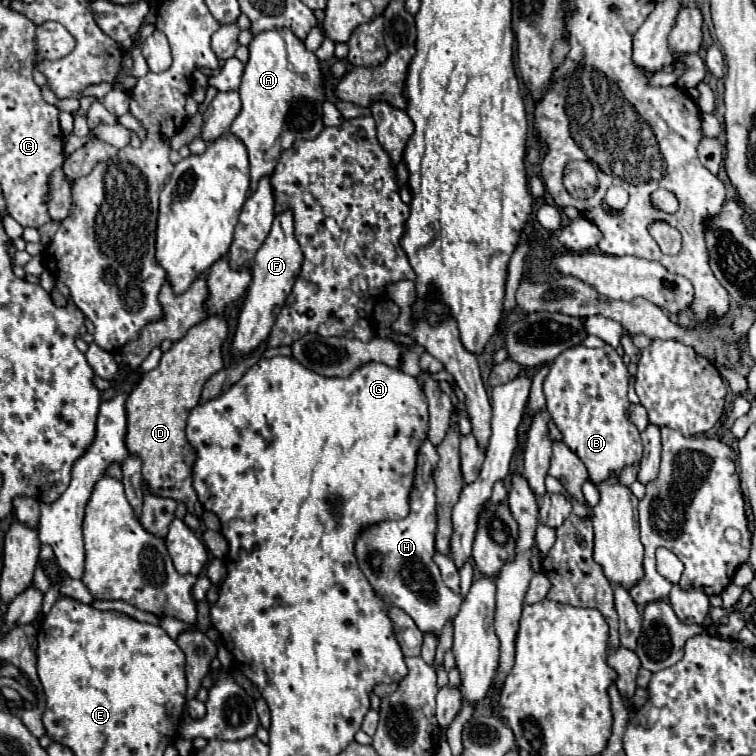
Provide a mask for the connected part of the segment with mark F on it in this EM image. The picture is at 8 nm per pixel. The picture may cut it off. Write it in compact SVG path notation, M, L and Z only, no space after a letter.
M282 211L276 215L272 223L272 231L266 237L264 245L258 249L254 261L252 261L252 283L246 293L246 301L242 305L240 317L238 317L238 329L232 341L232 349L236 355L246 355L252 349L256 349L260 343L264 343L270 335L270 329L282 311L286 297L292 291L292 285L300 273L304 255L300 251L300 245L294 243L294 219L292 211Z

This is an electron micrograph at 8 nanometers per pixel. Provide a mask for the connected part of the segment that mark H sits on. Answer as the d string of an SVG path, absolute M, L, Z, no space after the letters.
M424 441L418 451L418 467L414 489L410 493L410 515L400 521L380 521L360 531L354 545L354 555L360 571L366 575L376 595L386 603L406 611L422 631L440 635L444 621L456 615L462 597L450 591L440 577L434 563L434 535L436 535L436 485L432 473L438 465L438 451L430 441Z

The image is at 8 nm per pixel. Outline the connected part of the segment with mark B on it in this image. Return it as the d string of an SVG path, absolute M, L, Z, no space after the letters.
M584 345L572 347L558 355L550 371L544 379L544 393L546 393L546 407L558 431L562 433L562 441L576 453L588 469L590 479L606 479L610 471L620 475L624 465L638 463L642 459L642 441L638 429L628 419L628 367L624 365L622 357L610 347L604 345L600 349L588 349Z

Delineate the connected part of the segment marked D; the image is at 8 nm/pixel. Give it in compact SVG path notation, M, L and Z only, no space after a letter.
M210 315L206 321L194 325L186 337L176 341L172 349L162 355L156 369L142 375L126 403L126 447L132 455L142 459L144 481L150 485L152 493L184 501L190 511L194 511L194 503L198 501L192 487L192 463L196 461L196 451L192 451L184 427L188 411L200 401L204 383L224 367L222 345L226 337L228 323L222 315Z

